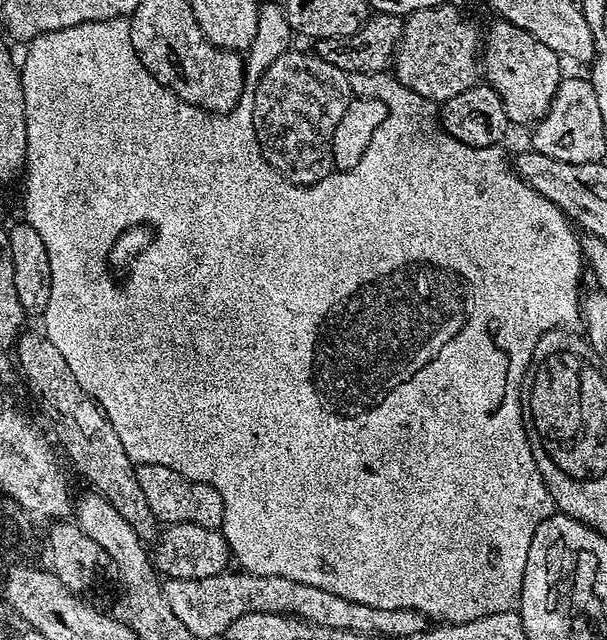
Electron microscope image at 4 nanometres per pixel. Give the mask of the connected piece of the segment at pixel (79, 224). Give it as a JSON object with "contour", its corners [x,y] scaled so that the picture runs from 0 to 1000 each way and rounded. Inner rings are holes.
{"contour":[[[191,28],[191,30],[188,30],[188,31],[158,31],[158,33],[157,33],[157,34],[137,34],[137,36],[135,36],[135,38],[132,38],[132,39],[130,39],[130,41],[117,41],[117,42],[115,42],[115,44],[105,44],[105,45],[104,45],[104,47],[91,47],[91,48],[89,48],[89,50],[71,50],[71,52],[68,52],[68,55],[64,55],[64,56],[59,56],[59,58],[58,58],[58,61],[54,61],[54,63],[49,63],[49,64],[46,64],[46,69],[44,69],[44,73],[43,73],[43,75],[48,75],[48,77],[44,77],[44,78],[43,78],[43,81],[41,81],[41,95],[38,95],[38,97],[36,97],[36,95],[33,95],[33,100],[31,100],[31,111],[33,111],[33,114],[35,114],[35,133],[36,133],[36,134],[38,134],[38,159],[40,159],[40,161],[41,161],[41,183],[43,183],[43,184],[44,184],[44,241],[43,241],[43,242],[41,242],[41,267],[40,267],[40,270],[38,270],[38,283],[40,283],[40,281],[41,281],[41,338],[38,338],[38,344],[40,344],[40,348],[43,348],[43,350],[49,350],[49,353],[51,353],[51,355],[53,355],[53,356],[54,356],[54,358],[56,358],[56,359],[59,359],[59,361],[63,361],[63,364],[64,364],[64,372],[71,372],[71,384],[77,384],[77,391],[79,391],[79,392],[81,392],[81,395],[79,395],[79,397],[77,397],[77,409],[84,409],[84,466],[82,466],[82,467],[81,467],[81,469],[79,469],[79,472],[77,472],[77,484],[76,484],[76,486],[74,486],[74,491],[72,491],[72,495],[71,495],[71,505],[74,505],[74,508],[71,508],[71,517],[72,517],[72,522],[74,522],[74,525],[76,525],[76,527],[77,527],[77,528],[84,528],[84,534],[91,534],[91,541],[92,541],[92,544],[96,544],[96,547],[97,547],[97,548],[99,548],[99,550],[102,550],[102,552],[104,552],[104,559],[105,559],[105,561],[107,561],[107,564],[109,564],[109,566],[110,566],[110,572],[117,572],[117,584],[124,584],[124,592],[125,592],[125,594],[127,594],[127,595],[129,595],[129,597],[130,597],[130,603],[137,603],[137,609],[143,609],[143,616],[145,616],[145,617],[147,617],[147,619],[150,619],[150,620],[153,620],[153,623],[155,623],[155,625],[158,625],[158,627],[160,627],[160,633],[161,633],[161,634],[163,634],[163,636],[165,636],[165,638],[166,638],[166,639],[168,639],[168,641],[170,641],[170,642],[173,642],[173,650],[175,650],[175,653],[176,653],[176,655],[178,655],[178,656],[180,656],[180,658],[181,658],[181,659],[183,659],[183,666],[189,666],[189,678],[196,678],[196,691],[203,691],[203,703],[209,703],[209,709],[211,709],[211,711],[213,711],[213,713],[214,713],[214,714],[216,714],[216,717],[217,717],[217,719],[219,719],[219,722],[221,722],[221,727],[227,727],[227,725],[260,725],[260,727],[262,727],[262,728],[275,728],[275,730],[277,730],[277,731],[280,731],[280,733],[282,733],[282,734],[288,734],[288,736],[290,736],[290,738],[293,738],[293,739],[295,739],[295,741],[301,741],[301,742],[303,742],[303,744],[306,744],[306,745],[308,745],[308,747],[315,747],[315,748],[316,748],[316,750],[326,750],[326,752],[328,752],[328,753],[334,753],[334,755],[336,755],[336,756],[346,756],[346,758],[348,758],[348,759],[354,759],[354,766],[361,766],[361,772],[362,772],[362,773],[364,773],[364,777],[366,777],[366,778],[367,778],[367,816],[366,816],[366,817],[364,817],[364,822],[362,822],[362,827],[361,827],[361,830],[362,830],[362,833],[364,833],[364,836],[366,836],[366,838],[369,838],[369,841],[371,841],[371,845],[374,845],[374,848],[377,848],[377,861],[379,861],[379,864],[381,864],[381,869],[382,869],[382,873],[384,873],[384,875],[386,875],[386,877],[389,877],[389,880],[390,880],[390,875],[392,875],[392,878],[394,878],[394,880],[397,880],[397,881],[392,881],[392,883],[395,883],[395,886],[397,886],[397,888],[399,888],[399,889],[402,889],[402,892],[405,892],[405,894],[417,894],[417,895],[418,895],[418,897],[420,897],[420,898],[422,898],[422,900],[458,900],[458,902],[460,902],[460,903],[479,903],[479,905],[481,905],[481,906],[484,906],[484,908],[486,908],[486,909],[506,909],[506,916],[526,916],[526,917],[527,917],[527,919],[529,919],[529,920],[530,920],[530,922],[545,922],[545,928],[558,928],[558,934],[578,934],[578,941],[591,941],[591,942],[593,942],[593,944],[596,944],[596,945],[598,945],[598,947],[624,947],[624,953],[651,953],[651,952],[652,952],[652,950],[687,950],[687,952],[690,952],[690,953],[692,953],[692,956],[699,956],[699,958],[700,958],[700,961],[702,961],[702,964],[707,964],[707,966],[712,966],[712,967],[713,967],[713,963],[715,963],[715,966],[717,966],[717,967],[715,967],[715,970],[720,970],[720,972],[745,972],[745,973],[750,973],[750,975],[764,975],[764,973],[766,973],[766,970],[769,970],[769,969],[781,969],[781,967],[783,967],[783,964],[784,964],[784,963],[801,963],[801,961],[802,961],[802,959],[815,959],[815,958],[817,958],[817,956],[837,956],[837,955],[840,955],[840,952],[843,952],[843,950],[845,950],[845,948],[847,948],[847,945],[850,945],[850,944],[852,944],[852,942],[853,942],[853,939],[857,939],[857,936],[858,936],[858,917],[860,917],[860,916],[862,916],[862,897],[863,897],[863,895],[865,895],[865,886],[867,886],[867,884],[868,884],[868,859],[875,859],[875,841],[881,841],[881,828],[883,828],[883,827],[885,827],[885,823],[886,823],[886,822],[888,822],[888,816],[895,816],[895,814],[896,814],[896,813],[900,813],[900,811],[901,811],[901,808],[904,808],[904,806],[908,806],[908,805],[913,805],[913,800],[914,800],[914,795],[913,795],[913,792],[911,792],[911,780],[909,780],[909,778],[908,778],[908,772],[906,772],[906,770],[904,770],[904,767],[903,767],[903,766],[901,766],[901,759],[900,759],[900,758],[898,758],[898,755],[896,755],[896,753],[895,753],[895,747],[893,747],[893,745],[891,745],[891,742],[890,742],[890,741],[888,741],[888,734],[886,734],[886,733],[885,733],[885,723],[883,723],[883,722],[881,722],[881,716],[880,716],[880,714],[878,714],[878,705],[876,705],[876,703],[875,703],[875,697],[873,697],[873,695],[871,695],[871,686],[870,686],[870,684],[868,684],[868,678],[867,678],[867,677],[865,677],[865,667],[863,667],[863,666],[862,666],[862,659],[860,659],[860,658],[858,658],[858,603],[860,603],[860,598],[862,598],[862,595],[863,595],[863,592],[865,592],[865,577],[867,577],[867,575],[870,575],[870,572],[871,572],[871,567],[873,567],[873,566],[875,566],[875,553],[876,553],[876,552],[878,552],[878,548],[880,548],[880,547],[881,547],[881,534],[888,534],[888,528],[895,528],[895,522],[896,522],[896,520],[898,520],[898,519],[904,519],[904,517],[906,517],[906,516],[908,516],[908,514],[909,514],[909,513],[929,513],[929,511],[932,511],[932,509],[944,509],[944,505],[947,505],[947,503],[949,503],[949,500],[951,500],[951,505],[952,505],[952,500],[954,500],[954,483],[956,483],[956,480],[957,480],[957,472],[959,472],[959,464],[957,464],[957,463],[956,463],[956,461],[952,461],[952,463],[951,463],[951,455],[954,455],[954,453],[956,453],[956,450],[957,450],[957,419],[959,419],[959,425],[960,425],[960,402],[959,402],[959,397],[957,397],[957,377],[956,377],[956,373],[954,373],[954,369],[952,369],[952,364],[951,364],[951,363],[949,363],[949,361],[947,361],[947,356],[946,356],[946,352],[944,352],[944,350],[942,350],[942,348],[941,348],[941,345],[939,345],[939,342],[937,342],[937,339],[936,339],[936,338],[932,338],[932,336],[931,336],[931,333],[929,333],[929,331],[924,331],[924,330],[923,330],[923,328],[919,328],[919,327],[918,327],[918,323],[916,323],[916,322],[914,322],[914,320],[911,320],[911,319],[909,319],[909,317],[908,317],[908,316],[901,316],[901,309],[895,309],[895,308],[893,308],[893,306],[890,306],[890,305],[888,305],[888,302],[885,302],[885,300],[881,300],[881,298],[878,298],[878,295],[875,295],[875,294],[871,294],[871,292],[868,292],[868,289],[865,289],[865,288],[863,288],[863,284],[862,284],[862,283],[860,283],[860,281],[858,281],[858,277],[857,277],[857,275],[853,275],[853,273],[852,273],[852,270],[850,270],[850,267],[847,267],[847,264],[845,264],[845,263],[843,263],[843,261],[842,261],[842,256],[840,256],[840,252],[839,252],[839,256],[837,256],[837,253],[835,253],[835,252],[832,252],[832,244],[830,244],[830,241],[829,241],[829,239],[825,239],[825,238],[824,238],[824,236],[825,236],[825,234],[827,234],[827,233],[825,233],[825,231],[824,231],[824,230],[819,230],[819,228],[814,228],[814,230],[811,230],[811,231],[784,231],[784,230],[783,230],[783,228],[769,228],[769,227],[768,227],[768,225],[764,225],[764,223],[763,223],[763,222],[756,222],[756,220],[755,220],[755,219],[751,219],[751,217],[750,217],[750,216],[743,216],[743,214],[741,214],[741,213],[740,213],[740,211],[736,211],[736,208],[735,208],[735,206],[728,206],[728,203],[727,203],[727,197],[725,197],[725,192],[723,192],[723,181],[722,181],[722,177],[720,177],[720,175],[718,175],[718,173],[717,173],[717,169],[715,169],[715,164],[713,164],[713,163],[712,163],[712,161],[708,161],[708,158],[705,158],[705,156],[699,156],[699,153],[695,153],[695,152],[694,152],[694,150],[692,150],[692,148],[690,148],[690,147],[684,147],[684,141],[677,141],[677,139],[675,139],[675,138],[672,138],[672,136],[671,136],[671,134],[664,134],[664,133],[662,133],[662,131],[656,131],[656,130],[652,130],[652,128],[651,128],[651,125],[649,125],[649,120],[647,120],[647,119],[646,119],[646,117],[641,117],[641,116],[636,116],[636,114],[634,114],[634,113],[633,113],[633,111],[629,111],[629,113],[611,113],[611,114],[606,114],[606,116],[603,116],[603,114],[600,114],[600,113],[585,113],[585,114],[580,114],[580,119],[578,119],[578,130],[580,130],[580,133],[582,133],[582,141],[583,141],[583,145],[586,145],[586,148],[588,148],[588,150],[618,150],[618,152],[621,152],[621,155],[624,155],[624,156],[629,156],[629,158],[631,158],[631,159],[633,159],[633,163],[634,163],[634,167],[636,167],[636,172],[634,172],[634,183],[633,183],[633,184],[631,184],[631,191],[629,191],[629,192],[628,192],[628,195],[624,195],[624,197],[623,197],[623,198],[621,198],[621,200],[619,200],[619,203],[618,203],[618,205],[614,205],[614,214],[613,214],[613,216],[611,216],[611,222],[610,222],[610,223],[608,223],[608,227],[606,227],[606,228],[605,228],[605,234],[603,234],[603,236],[601,236],[601,239],[600,239],[600,241],[598,241],[598,247],[591,247],[591,253],[590,253],[590,255],[588,255],[588,256],[586,256],[586,259],[585,259],[585,261],[583,261],[583,263],[570,263],[570,264],[567,264],[567,266],[550,266],[550,267],[547,267],[547,269],[544,269],[544,270],[542,270],[542,273],[539,273],[539,275],[535,275],[535,277],[532,277],[532,280],[529,280],[529,281],[527,281],[527,283],[526,283],[526,284],[519,284],[519,286],[517,286],[517,288],[512,288],[512,289],[507,289],[507,291],[491,291],[491,289],[486,289],[486,288],[478,288],[478,286],[476,286],[476,283],[474,283],[474,281],[471,281],[471,280],[470,280],[470,277],[466,277],[466,275],[461,275],[461,273],[460,273],[460,270],[458,270],[458,269],[456,269],[456,267],[453,267],[453,264],[451,264],[451,263],[450,263],[450,261],[448,261],[448,259],[446,259],[446,258],[443,258],[443,256],[442,256],[442,253],[438,253],[438,252],[437,252],[437,248],[435,248],[435,247],[433,247],[433,241],[432,241],[432,239],[430,239],[430,230],[428,230],[428,228],[427,228],[427,222],[425,222],[425,220],[423,220],[423,214],[422,214],[422,213],[418,213],[418,209],[417,209],[417,145],[415,145],[415,142],[410,142],[410,141],[405,141],[405,144],[404,144],[404,145],[402,145],[402,147],[400,147],[400,148],[399,148],[399,150],[397,150],[397,152],[395,152],[395,153],[394,153],[394,159],[392,159],[392,161],[390,161],[390,164],[387,164],[387,166],[386,166],[386,167],[384,167],[384,170],[382,170],[382,172],[379,172],[379,173],[377,173],[377,175],[366,175],[366,177],[362,177],[362,178],[353,178],[353,177],[348,177],[348,175],[338,175],[338,173],[336,173],[336,172],[334,172],[334,170],[333,170],[333,169],[323,169],[323,167],[321,167],[321,164],[320,164],[320,163],[310,163],[310,161],[308,161],[308,159],[301,159],[301,158],[300,158],[300,156],[297,156],[297,153],[293,153],[293,152],[292,152],[292,148],[290,148],[290,147],[287,147],[287,144],[285,144],[285,142],[282,142],[282,139],[278,139],[278,138],[270,138],[270,136],[269,136],[269,133],[265,133],[265,130],[262,130],[262,128],[260,128],[260,125],[259,125],[259,123],[257,123],[257,122],[254,122],[254,119],[252,119],[252,117],[250,117],[250,116],[247,116],[247,113],[245,113],[245,111],[244,111],[244,109],[242,109],[242,103],[236,103],[236,97],[229,97],[229,84],[222,84],[222,78],[221,78],[221,77],[219,77],[219,73],[217,73],[217,72],[216,72],[216,59],[214,59],[214,58],[213,58],[213,34],[211,34],[211,30],[206,30],[206,28]],[[231,356],[247,356],[247,359],[249,359],[249,361],[252,361],[252,370],[249,370],[249,372],[247,372],[247,375],[245,375],[245,377],[242,377],[242,378],[241,378],[241,381],[237,381],[237,378],[236,378],[236,377],[232,377],[232,363],[231,363]]]}

